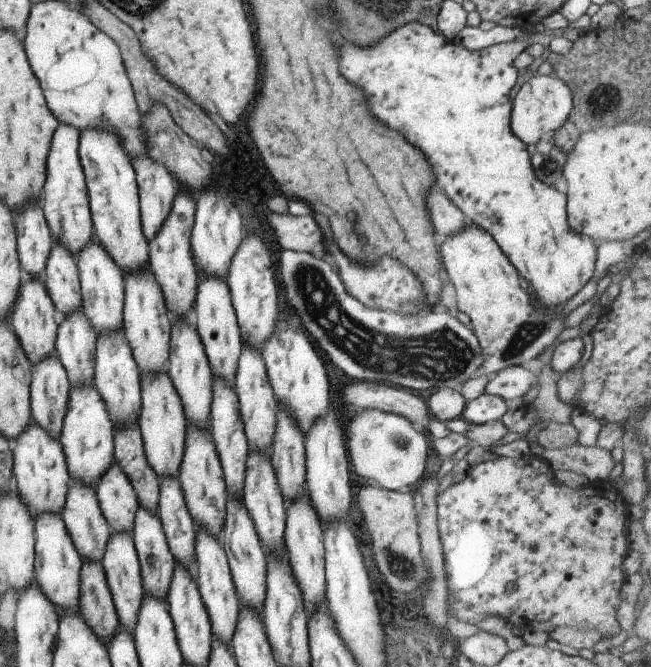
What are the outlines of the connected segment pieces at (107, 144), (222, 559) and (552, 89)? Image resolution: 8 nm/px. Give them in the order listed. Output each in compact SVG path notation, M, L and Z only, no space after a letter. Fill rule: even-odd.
M90 128L79 136L78 152L89 194L95 238L108 250L124 278L126 274L138 274L142 266L150 264L150 250L142 231L135 168L122 144L122 139L112 130Z
M197 530L194 554L196 554L195 579L198 592L202 596L202 602L206 606L208 618L210 618L212 638L216 638L218 642L224 642L226 646L231 646L232 636L234 636L234 630L236 630L236 625L238 624L240 606L221 539L216 540L208 530Z
M537 74L522 85L518 94L513 98L512 112L510 114L510 130L516 138L520 138L526 146L537 145L547 136L551 137L566 122L572 104L572 90L557 76L543 76Z

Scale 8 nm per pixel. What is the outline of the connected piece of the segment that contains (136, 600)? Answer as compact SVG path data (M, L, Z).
M128 532L111 533L110 542L108 542L104 558L102 558L102 566L104 567L106 582L108 582L108 588L110 588L110 594L112 594L112 600L116 607L119 625L128 628L128 632L132 632L132 636L134 636L136 622L138 622L138 610L142 608L142 598L144 598L145 592L142 586L138 554L136 554L136 548L134 548L134 540L132 540L132 536Z

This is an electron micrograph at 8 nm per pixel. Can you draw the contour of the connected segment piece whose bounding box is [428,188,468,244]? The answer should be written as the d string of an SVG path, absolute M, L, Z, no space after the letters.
M434 188L432 196L428 198L428 208L432 208L434 236L436 236L438 244L444 242L448 232L450 232L450 236L454 236L468 226L464 220L464 214L454 204L450 204L450 200L446 198L446 194L440 188Z

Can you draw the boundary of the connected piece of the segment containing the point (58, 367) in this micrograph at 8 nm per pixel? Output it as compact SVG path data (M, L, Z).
M58 354L46 356L31 372L31 416L50 436L60 440L70 404L70 380Z

